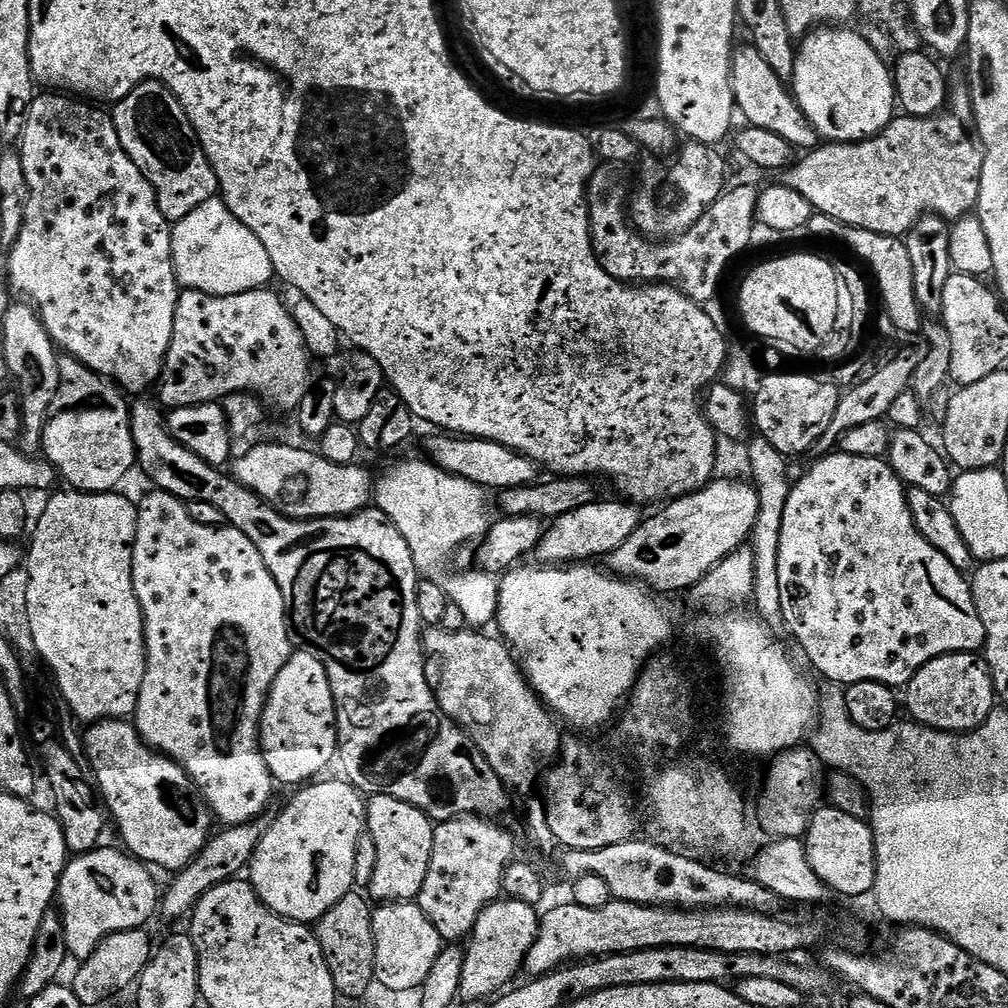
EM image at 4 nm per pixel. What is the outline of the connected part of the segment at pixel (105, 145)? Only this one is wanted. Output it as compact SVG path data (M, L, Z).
M52 90L45 91L43 94L37 95L28 108L26 126L18 141L22 170L26 174L28 205L24 211L18 242L12 244L12 250L6 256L9 280L7 283L15 295L16 292L20 295L17 297L23 298L36 309L41 322L50 334L52 343L61 353L72 356L98 375L105 376L125 393L147 393L144 391L152 383L153 387L161 379L164 371L164 355L168 353L170 338L174 334L174 314L178 310L178 298L182 291L180 283L176 280L172 261L172 224L162 214L156 201L156 191L152 189L142 170L138 170L138 166L134 166L134 162L126 154L126 150L122 150L122 142L118 138L118 130L114 126L111 115L95 103L85 102L68 94L57 94Z

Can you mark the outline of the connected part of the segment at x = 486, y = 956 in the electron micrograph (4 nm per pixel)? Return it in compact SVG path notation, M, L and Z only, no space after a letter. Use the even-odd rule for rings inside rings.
M501 898L486 906L482 914L478 914L478 922L474 922L472 935L467 937L464 948L460 983L461 1001L484 999L487 1001L503 993L513 983L511 980L522 972L524 960L538 938L541 913L536 911L533 905L526 902Z

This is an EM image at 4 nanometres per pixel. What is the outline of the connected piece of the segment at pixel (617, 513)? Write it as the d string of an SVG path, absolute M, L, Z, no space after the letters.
M623 499L608 500L587 504L570 514L562 514L557 520L551 521L545 527L544 534L540 538L540 544L536 547L534 556L544 566L567 566L581 562L596 562L601 558L607 558L611 552L618 550L634 530L638 530L642 519L641 509L631 502Z

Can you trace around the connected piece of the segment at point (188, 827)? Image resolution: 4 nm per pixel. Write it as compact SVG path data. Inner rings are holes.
M127 719L102 720L93 723L89 728L92 729L83 733L88 767L94 777L99 799L111 823L112 820L116 823L116 828L120 831L121 838L124 839L123 847L137 860L153 869L165 868L168 874L179 872L208 845L214 832L214 827L212 828L214 817L209 812L204 799L196 791L196 785L173 760L160 755L149 744L144 743L143 738L136 731L135 723Z

